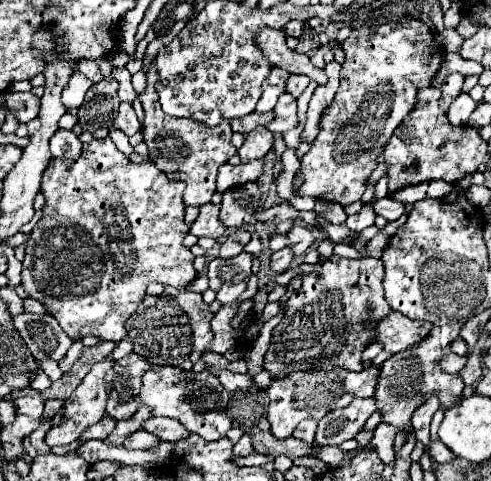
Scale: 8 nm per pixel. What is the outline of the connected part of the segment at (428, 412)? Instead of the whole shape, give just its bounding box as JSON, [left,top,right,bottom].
[411,397,439,447]

